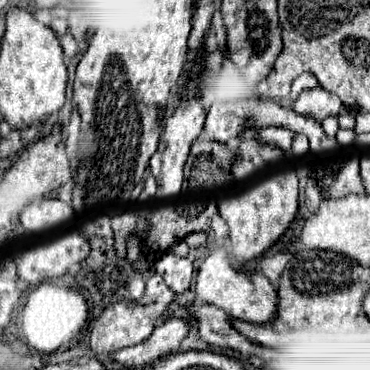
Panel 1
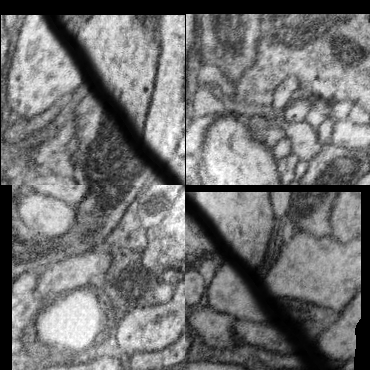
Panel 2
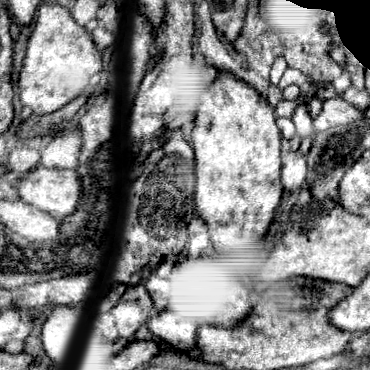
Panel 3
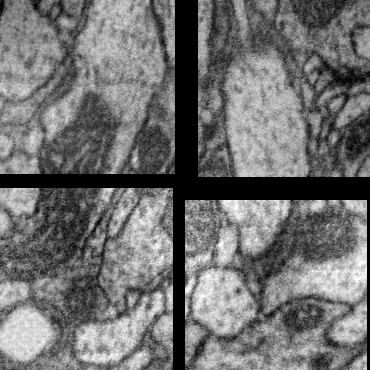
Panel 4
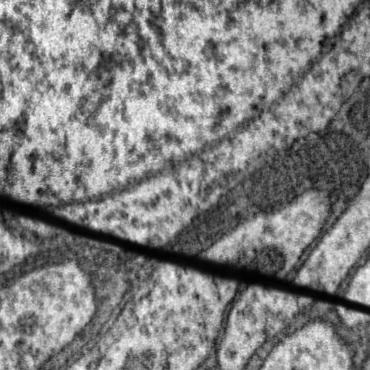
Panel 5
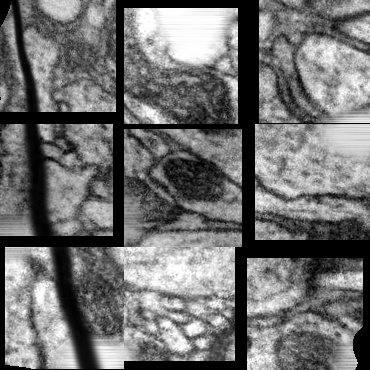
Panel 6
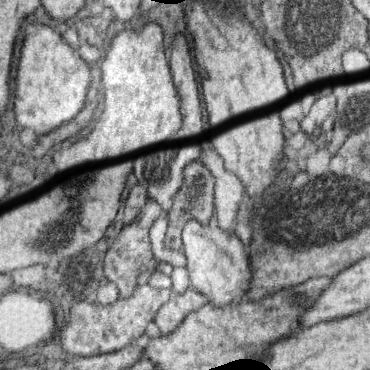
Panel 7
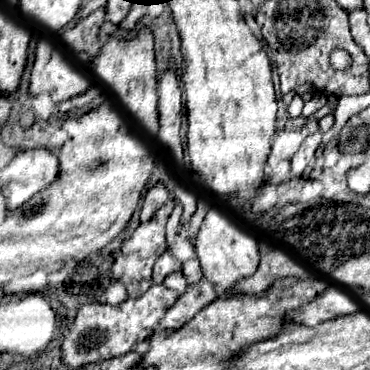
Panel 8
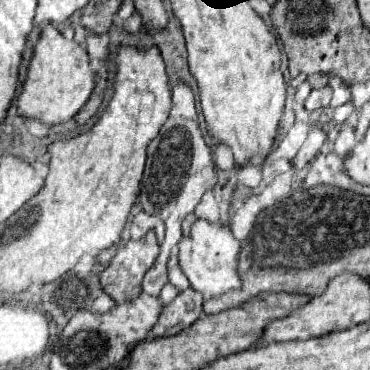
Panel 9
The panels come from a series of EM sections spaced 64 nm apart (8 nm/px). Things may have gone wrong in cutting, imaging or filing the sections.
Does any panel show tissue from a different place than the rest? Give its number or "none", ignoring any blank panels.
5

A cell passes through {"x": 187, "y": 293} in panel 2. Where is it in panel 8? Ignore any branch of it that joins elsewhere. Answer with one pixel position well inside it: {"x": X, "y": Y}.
{"x": 191, "y": 270}

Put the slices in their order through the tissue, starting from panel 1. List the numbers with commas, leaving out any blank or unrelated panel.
1, 2, 3, 4, 6, 7, 8, 9

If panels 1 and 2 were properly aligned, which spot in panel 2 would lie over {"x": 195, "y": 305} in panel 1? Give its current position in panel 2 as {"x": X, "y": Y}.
{"x": 209, "y": 317}

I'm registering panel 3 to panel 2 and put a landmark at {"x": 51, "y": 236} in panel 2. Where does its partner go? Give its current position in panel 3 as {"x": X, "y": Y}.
{"x": 45, "y": 249}

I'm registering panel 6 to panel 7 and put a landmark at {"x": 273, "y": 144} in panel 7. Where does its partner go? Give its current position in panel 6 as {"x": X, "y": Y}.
{"x": 153, "y": 276}

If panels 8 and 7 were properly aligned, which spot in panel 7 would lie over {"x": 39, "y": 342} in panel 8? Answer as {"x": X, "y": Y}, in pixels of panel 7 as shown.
{"x": 29, "y": 338}

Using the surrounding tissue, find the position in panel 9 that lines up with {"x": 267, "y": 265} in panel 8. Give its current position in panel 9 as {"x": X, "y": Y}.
{"x": 255, "y": 281}

